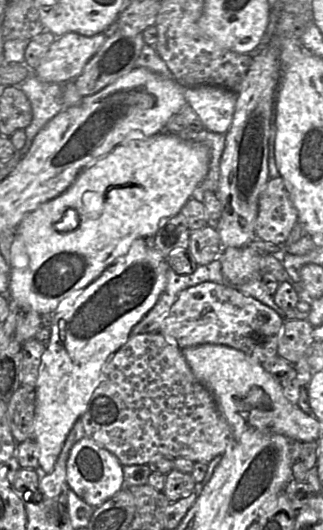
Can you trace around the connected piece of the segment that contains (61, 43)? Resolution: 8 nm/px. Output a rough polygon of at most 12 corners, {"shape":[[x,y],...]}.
{"shape":[[56,37],[32,71],[42,82],[73,81],[106,40]]}

